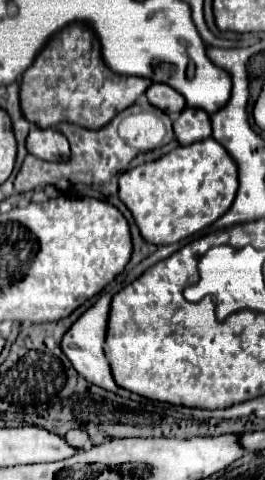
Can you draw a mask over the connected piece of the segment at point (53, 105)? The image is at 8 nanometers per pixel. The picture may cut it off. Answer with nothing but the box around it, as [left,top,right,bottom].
[19,21,151,129]

